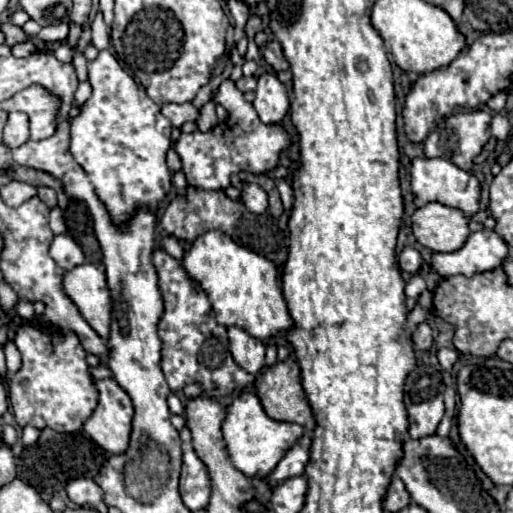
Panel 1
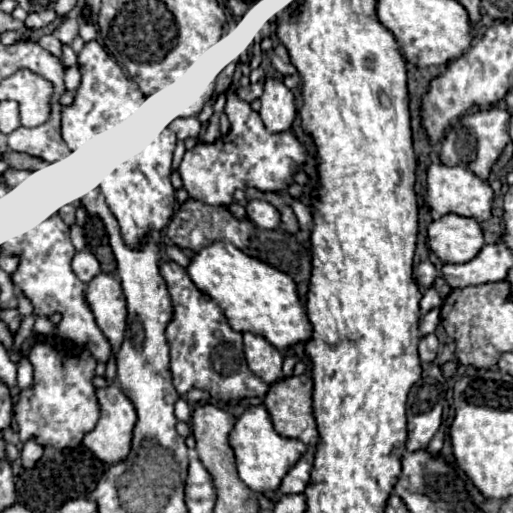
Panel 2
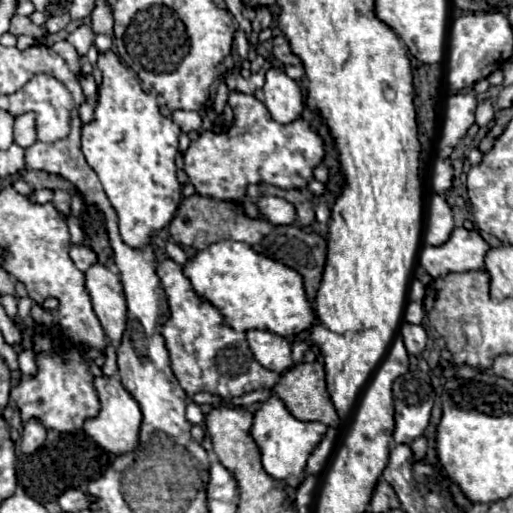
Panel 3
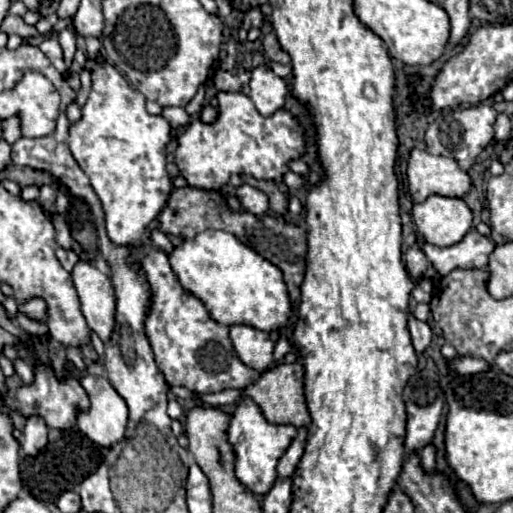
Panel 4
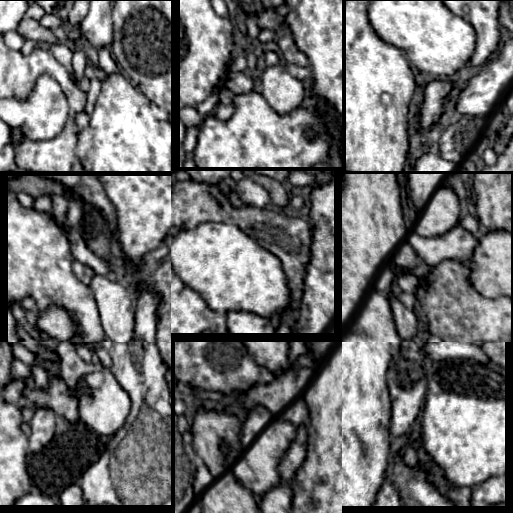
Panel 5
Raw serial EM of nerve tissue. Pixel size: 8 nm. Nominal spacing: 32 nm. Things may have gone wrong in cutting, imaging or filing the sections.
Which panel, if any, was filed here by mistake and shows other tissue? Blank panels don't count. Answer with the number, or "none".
none

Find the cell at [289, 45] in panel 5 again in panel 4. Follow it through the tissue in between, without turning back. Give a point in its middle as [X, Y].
[271, 49]

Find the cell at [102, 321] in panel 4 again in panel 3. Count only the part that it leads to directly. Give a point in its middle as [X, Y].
[105, 287]

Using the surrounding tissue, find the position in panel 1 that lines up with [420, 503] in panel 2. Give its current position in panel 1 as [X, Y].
[426, 490]

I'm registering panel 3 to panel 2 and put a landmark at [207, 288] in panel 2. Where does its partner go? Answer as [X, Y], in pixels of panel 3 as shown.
[208, 290]

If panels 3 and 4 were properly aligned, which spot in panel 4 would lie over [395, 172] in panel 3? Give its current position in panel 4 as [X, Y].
[371, 167]

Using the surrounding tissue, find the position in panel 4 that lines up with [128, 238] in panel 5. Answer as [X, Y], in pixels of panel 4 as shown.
[112, 228]

